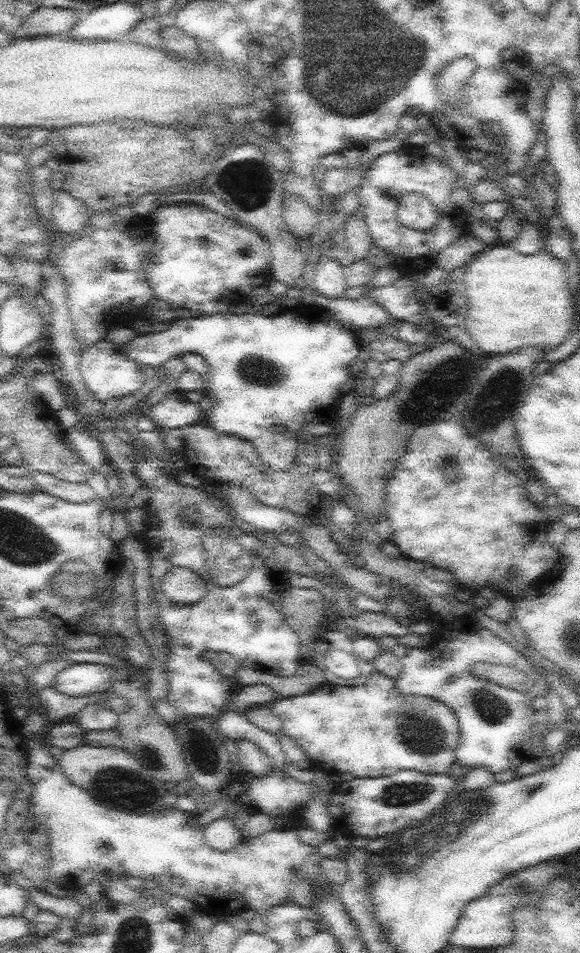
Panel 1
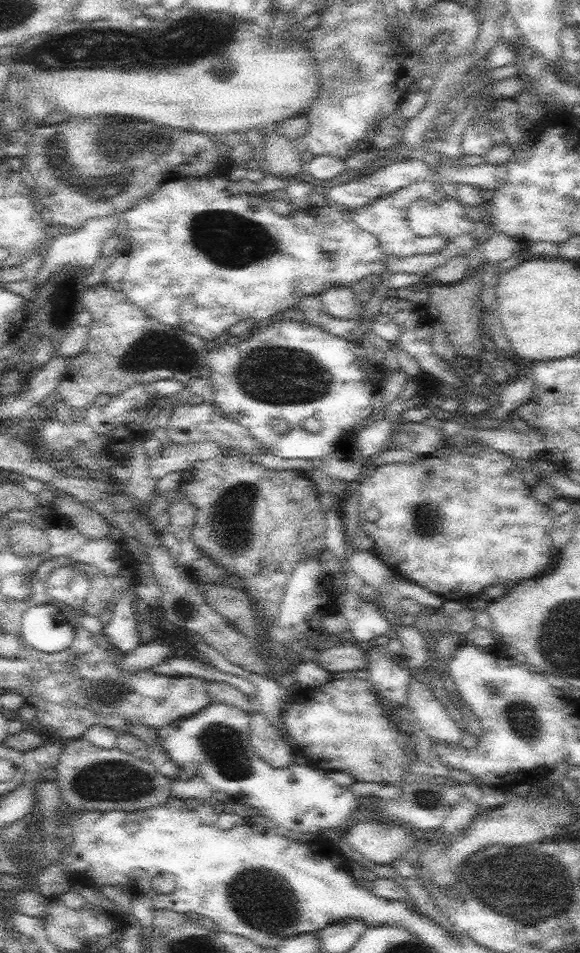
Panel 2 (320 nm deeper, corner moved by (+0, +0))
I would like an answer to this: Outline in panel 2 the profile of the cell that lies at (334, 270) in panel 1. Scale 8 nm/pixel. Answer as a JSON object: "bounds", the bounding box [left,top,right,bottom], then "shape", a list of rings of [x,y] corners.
{"bounds":[320,286,361,320],"shape":[[[350,286],[329,288],[326,292],[321,292],[320,296],[327,313],[333,318],[352,320],[361,315],[360,299]]]}

